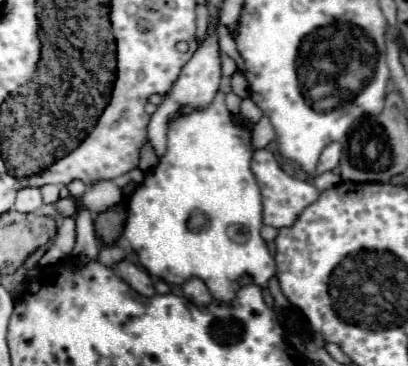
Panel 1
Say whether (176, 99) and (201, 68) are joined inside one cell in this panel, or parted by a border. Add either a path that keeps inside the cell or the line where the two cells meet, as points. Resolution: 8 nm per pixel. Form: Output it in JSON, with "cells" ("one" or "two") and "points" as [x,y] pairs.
{"cells":"one","points":[[191,81]]}

